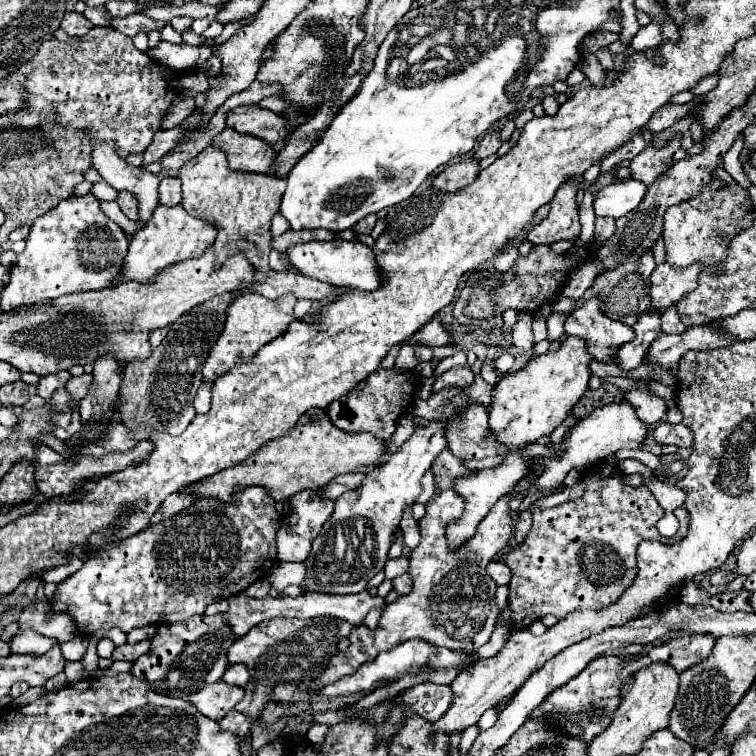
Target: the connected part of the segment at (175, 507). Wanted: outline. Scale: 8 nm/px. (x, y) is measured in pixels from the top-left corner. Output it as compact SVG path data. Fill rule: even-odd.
M170 494L162 504L160 504L160 508L154 512L154 516L150 518L150 524L158 524L158 522L162 522L164 518L170 518L170 516L174 516L176 512L180 512L180 510L184 510L186 506L190 506L194 502L194 498L190 498L190 494Z

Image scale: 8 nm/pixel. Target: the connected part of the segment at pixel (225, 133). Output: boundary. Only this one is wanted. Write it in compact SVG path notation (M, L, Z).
M224 128L220 134L216 134L212 144L226 154L230 170L266 174L274 164L274 158L270 158L270 146L266 142L238 134L230 128Z

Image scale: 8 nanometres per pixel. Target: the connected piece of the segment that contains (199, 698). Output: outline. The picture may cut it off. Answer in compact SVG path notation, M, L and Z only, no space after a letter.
M214 682L204 686L196 694L190 696L190 704L204 714L206 718L220 720L224 718L240 700L244 698L244 690L238 686L226 686L224 682Z

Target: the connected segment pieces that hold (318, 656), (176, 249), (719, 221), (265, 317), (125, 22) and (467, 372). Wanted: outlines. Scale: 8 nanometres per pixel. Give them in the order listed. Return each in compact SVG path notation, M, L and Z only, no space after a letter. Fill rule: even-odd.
M272 618L254 626L246 636L238 638L234 646L226 652L230 664L244 664L252 680L264 686L294 684L300 690L308 690L310 682L322 674L328 660L336 652L340 638L350 636L354 626L342 620L316 618L316 620L296 620L296 618Z
M182 204L178 206L158 206L152 214L152 218L144 224L142 230L138 230L128 246L128 254L122 262L120 276L118 280L110 282L108 286L118 286L122 282L154 282L154 278L168 266L174 266L178 262L190 260L190 258L200 258L212 244L214 244L214 228L206 220L198 220L186 210L182 210Z
M724 170L714 172L712 182L704 192L678 206L672 206L664 218L664 248L666 262L672 268L688 268L692 264L702 264L702 270L714 270L720 262L726 260L726 248L732 242L734 234L750 228L754 220L754 208L748 190L740 188L738 182Z
M260 294L238 296L228 306L226 326L224 326L220 338L212 346L208 358L206 358L204 366L202 366L202 382L210 382L212 384L218 376L226 374L226 370L230 370L234 364L246 364L246 362L250 362L250 358L264 344L268 344L274 338L278 338L278 334L282 334L282 330L286 330L286 326L292 320L296 320L296 316L292 314L294 304L296 304L296 298L292 294L286 294L286 298L280 298L278 302L270 302L266 298L260 298Z
M130 14L126 18L112 18L110 24L116 30L122 30L126 36L132 37L138 32L152 32L152 30L162 30L166 26L166 22L154 22L152 18L144 16L144 14Z
M456 366L456 368L440 374L434 380L432 392L440 392L444 388L462 388L464 390L466 386L472 384L472 380L474 380L474 374L472 374L472 370L468 366L464 366L464 368L462 366Z

